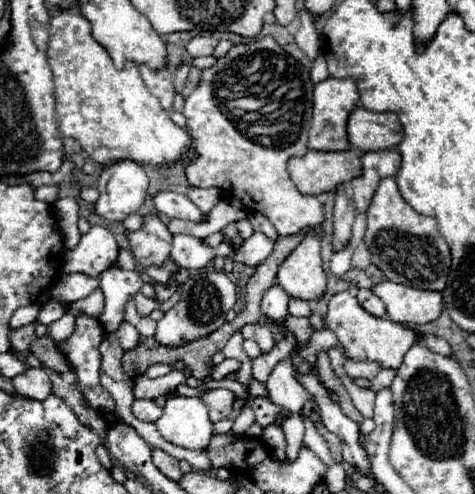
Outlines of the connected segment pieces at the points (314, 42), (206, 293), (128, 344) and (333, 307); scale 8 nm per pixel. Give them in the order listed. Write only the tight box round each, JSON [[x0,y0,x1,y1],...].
[[295,9,320,60],[154,270,236,346],[116,320,140,350],[326,290,420,370]]

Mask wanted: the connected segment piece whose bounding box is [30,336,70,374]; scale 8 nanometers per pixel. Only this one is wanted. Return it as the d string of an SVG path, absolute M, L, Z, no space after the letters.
M48 336L36 338L36 340L30 344L30 352L42 362L44 368L50 368L50 370L54 370L54 372L58 372L58 374L70 370L68 364L66 364L66 360L62 358L62 354L60 354L58 348L56 348L56 342L54 342L52 338L48 338Z

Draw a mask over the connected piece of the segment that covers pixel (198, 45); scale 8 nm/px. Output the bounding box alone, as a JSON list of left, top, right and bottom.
[186,36,218,58]

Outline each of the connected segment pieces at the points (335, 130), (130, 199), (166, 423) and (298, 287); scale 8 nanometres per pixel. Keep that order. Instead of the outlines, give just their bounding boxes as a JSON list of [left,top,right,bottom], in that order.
[[310,78,358,152],[96,162,148,222],[156,396,214,450],[278,234,326,300]]

